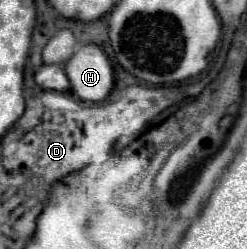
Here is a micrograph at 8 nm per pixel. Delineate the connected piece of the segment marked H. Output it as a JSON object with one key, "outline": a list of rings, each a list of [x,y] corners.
{"outline":[[[98,45],[80,47],[64,63],[64,69],[70,81],[70,91],[82,101],[102,101],[114,85],[112,67]]]}

